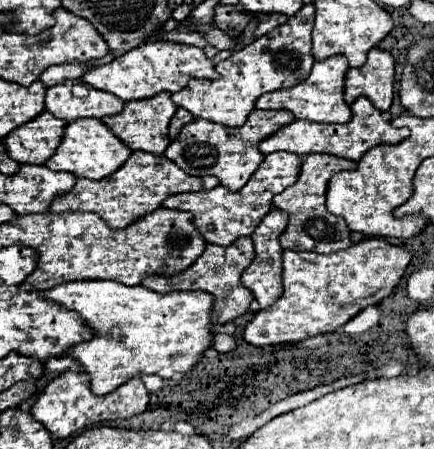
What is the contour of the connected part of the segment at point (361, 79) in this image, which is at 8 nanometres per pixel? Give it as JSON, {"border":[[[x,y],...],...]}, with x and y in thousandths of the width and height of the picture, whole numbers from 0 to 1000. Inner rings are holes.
{"border":[[[862,105],[834,149],[802,158],[793,216],[802,234],[825,216],[848,216],[866,243],[894,247],[908,216],[908,127]]]}

